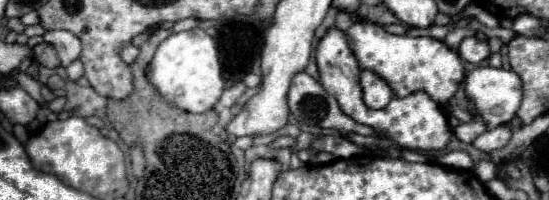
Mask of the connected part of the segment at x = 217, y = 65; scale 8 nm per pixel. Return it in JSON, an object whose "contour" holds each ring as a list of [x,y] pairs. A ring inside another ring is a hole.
{"contour":[[[193,28],[187,32],[171,34],[163,40],[147,68],[149,82],[157,88],[157,92],[177,108],[185,112],[207,112],[211,110],[223,90],[223,67],[219,59],[219,52],[213,38],[203,28]]]}

